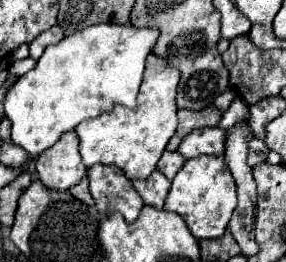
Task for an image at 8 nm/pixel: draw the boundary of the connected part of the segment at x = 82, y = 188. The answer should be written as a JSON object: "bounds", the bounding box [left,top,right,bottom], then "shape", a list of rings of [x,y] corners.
{"bounds":[69,177,93,205],"shape":[[[85,177],[83,181],[79,181],[79,185],[77,187],[73,187],[73,189],[69,189],[79,201],[83,201],[83,203],[87,203],[87,205],[93,205],[93,197],[91,197],[91,193],[89,193],[89,179]]]}

